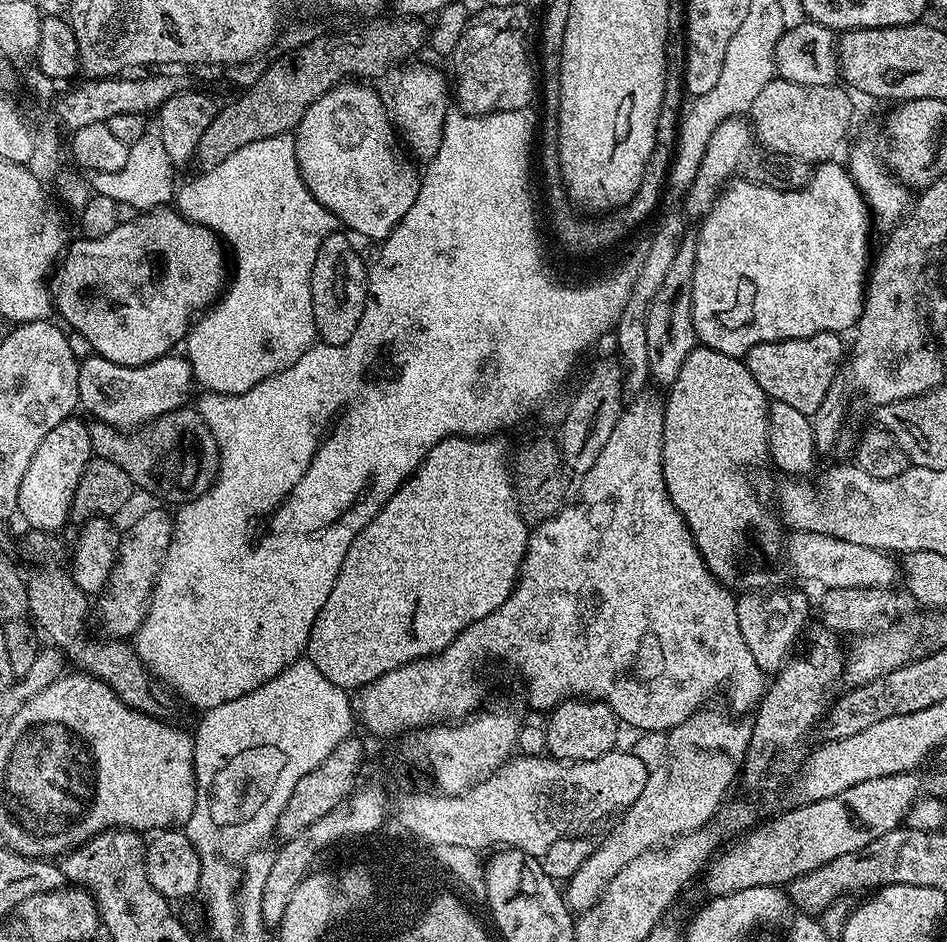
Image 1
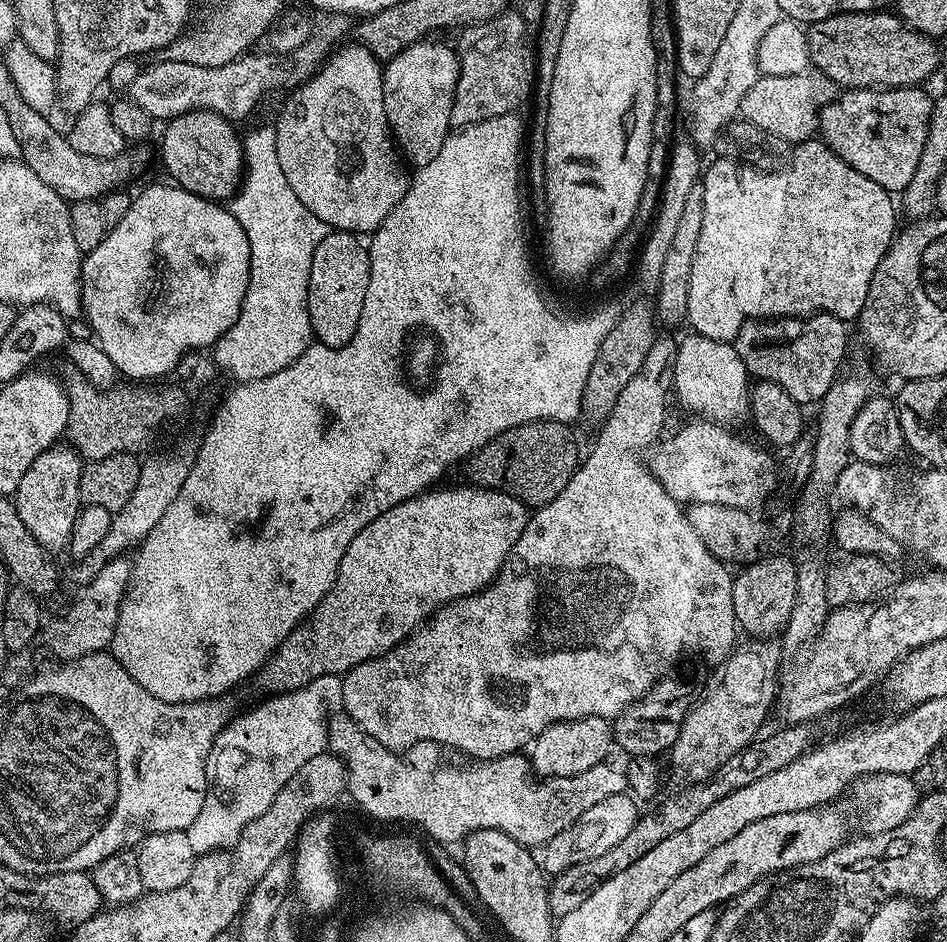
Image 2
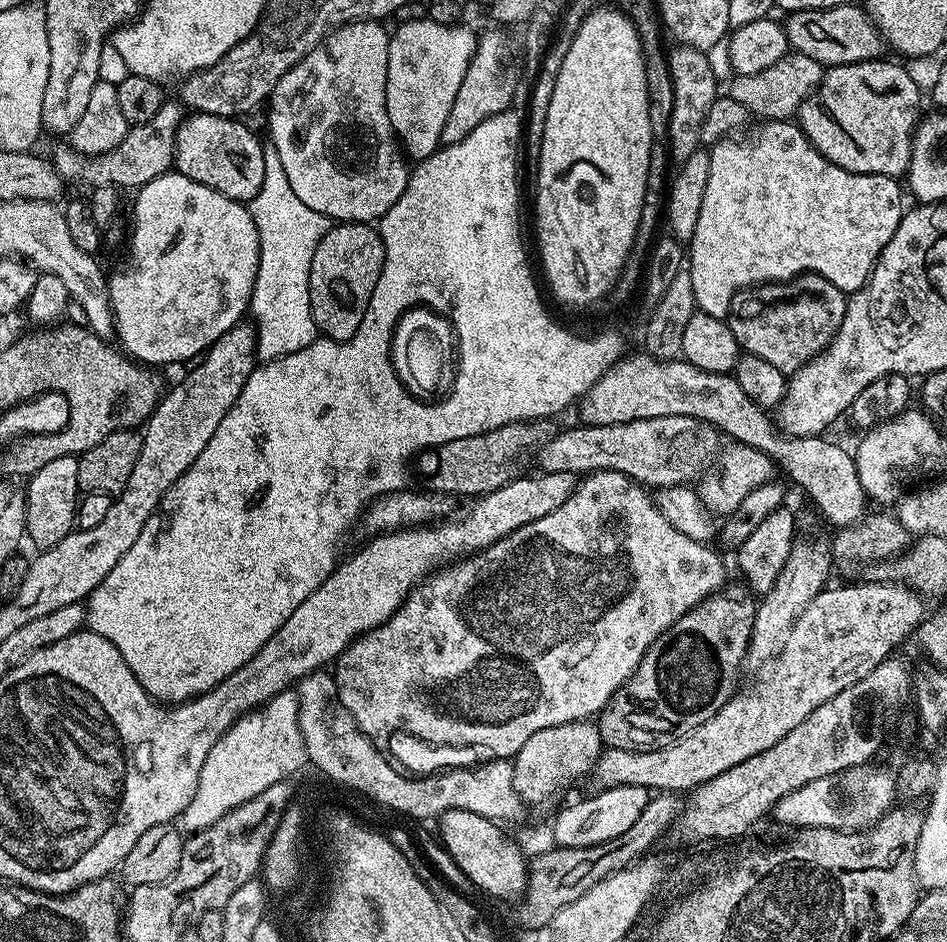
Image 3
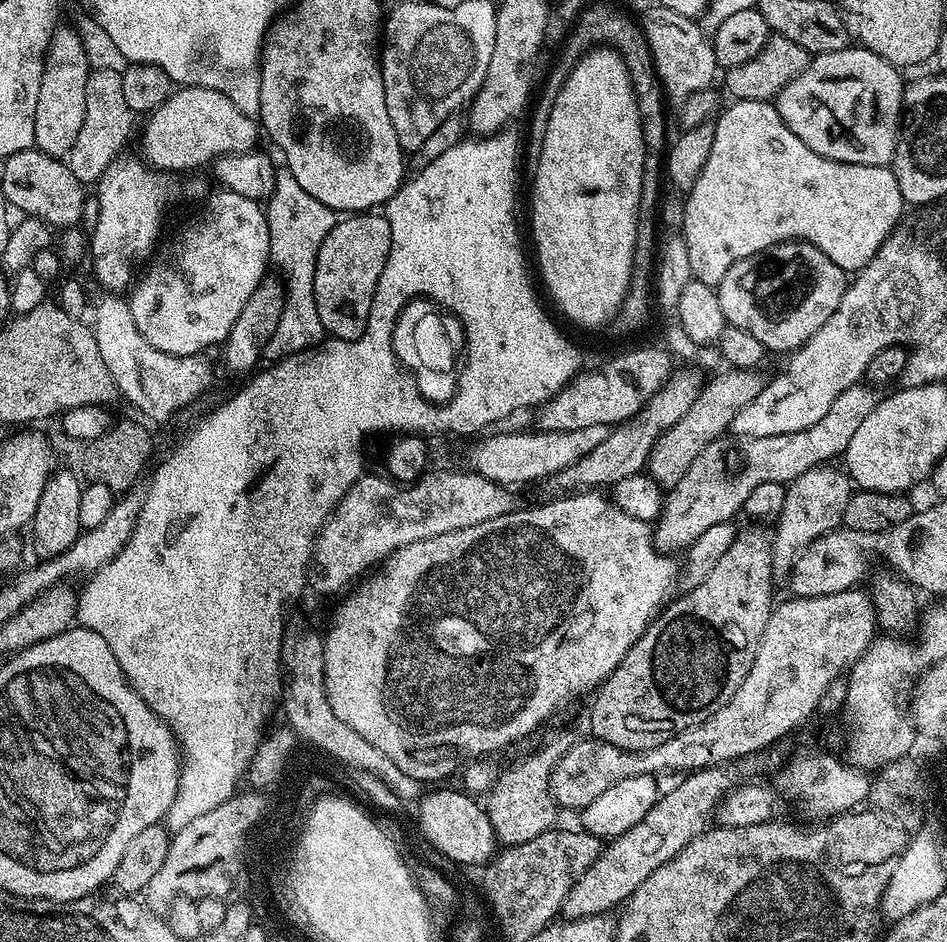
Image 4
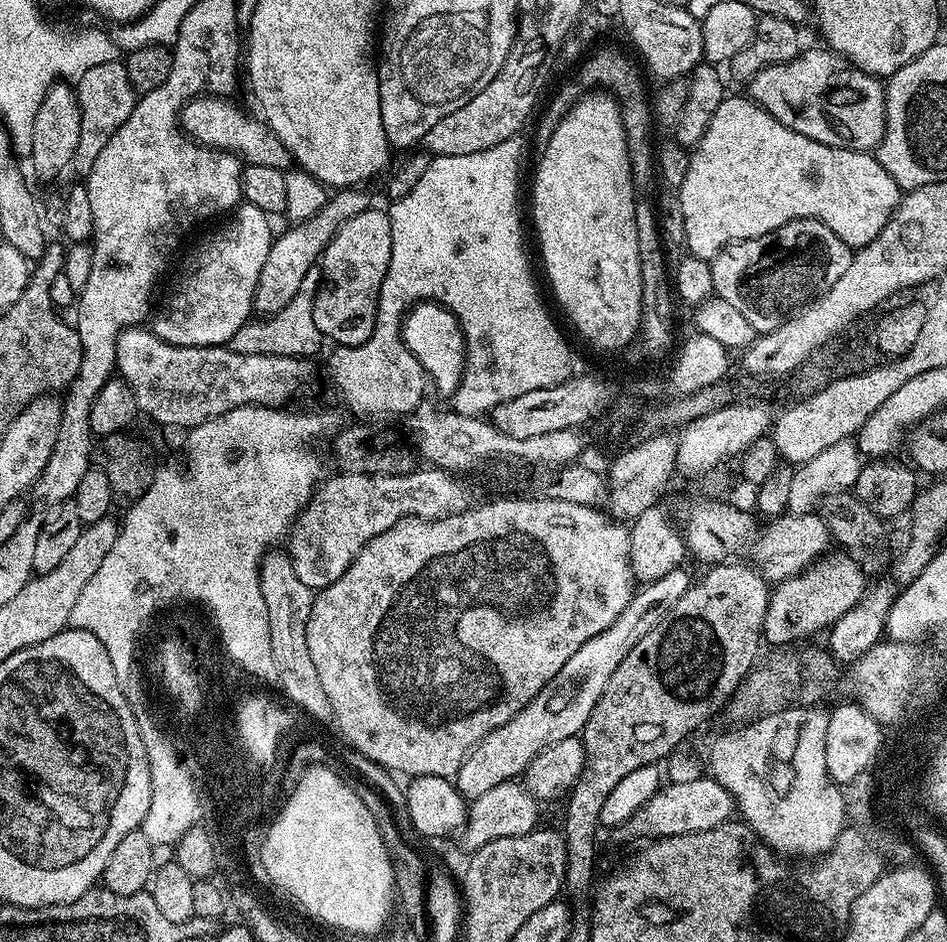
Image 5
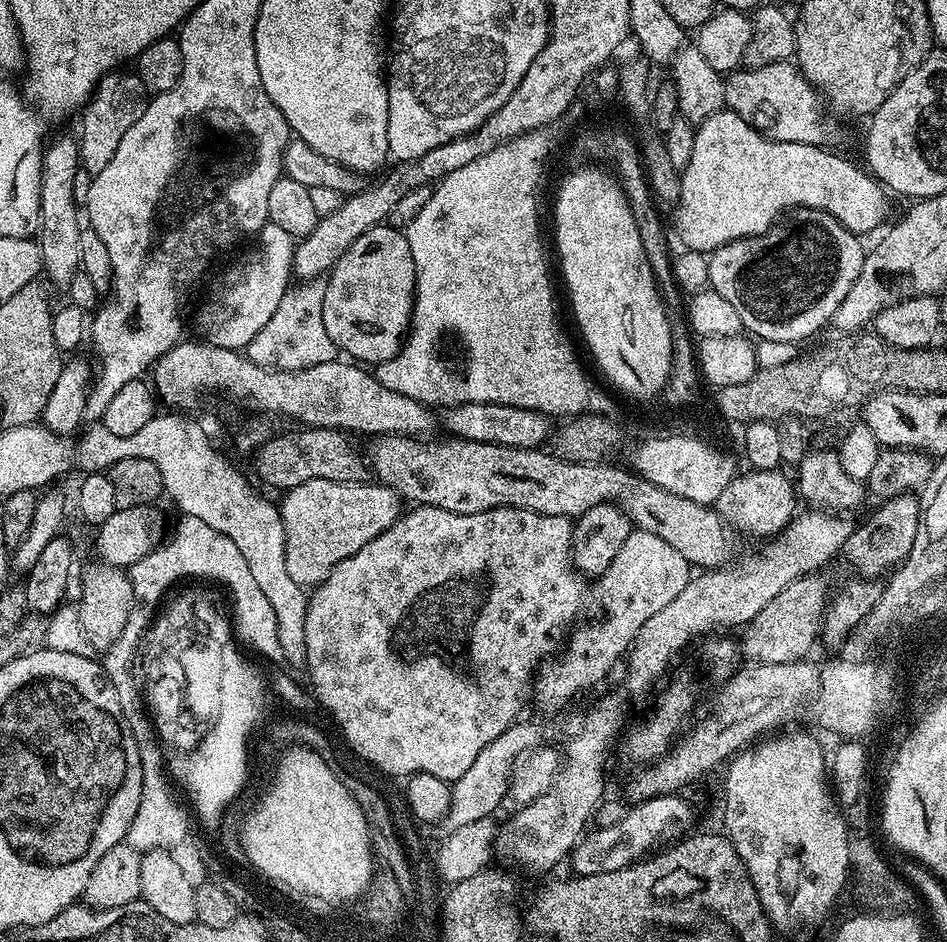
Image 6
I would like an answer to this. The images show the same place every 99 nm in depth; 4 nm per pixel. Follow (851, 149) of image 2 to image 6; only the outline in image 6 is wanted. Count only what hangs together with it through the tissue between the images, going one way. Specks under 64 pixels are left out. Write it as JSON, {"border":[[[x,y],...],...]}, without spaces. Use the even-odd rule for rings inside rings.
{"border":[[[787,60],[729,71],[724,81],[724,102],[769,140],[824,146],[836,132],[835,126],[824,117],[821,93],[801,74],[795,63]]]}

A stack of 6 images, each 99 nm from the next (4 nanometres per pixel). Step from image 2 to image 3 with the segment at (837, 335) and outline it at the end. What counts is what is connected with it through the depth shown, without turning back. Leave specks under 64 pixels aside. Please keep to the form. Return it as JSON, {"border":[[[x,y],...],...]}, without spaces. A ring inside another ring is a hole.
{"border":[[[804,274],[799,278],[794,278],[792,288],[796,288],[798,294],[786,298],[784,304],[778,304],[778,306],[772,306],[772,308],[766,306],[766,314],[756,312],[760,306],[750,306],[748,314],[752,318],[746,318],[748,322],[744,322],[744,318],[734,318],[732,315],[727,317],[727,322],[734,334],[734,338],[740,343],[741,349],[747,355],[762,358],[764,362],[770,362],[770,366],[782,370],[785,374],[798,371],[803,364],[810,362],[819,352],[828,347],[832,337],[840,329],[840,323],[846,314],[846,306],[848,305],[845,293],[839,292],[826,278],[815,274]]]}

